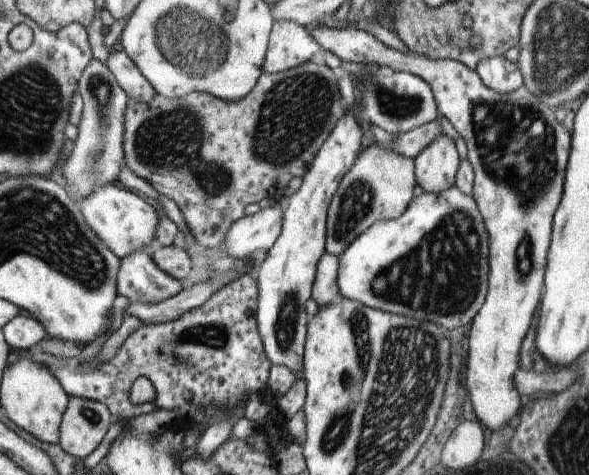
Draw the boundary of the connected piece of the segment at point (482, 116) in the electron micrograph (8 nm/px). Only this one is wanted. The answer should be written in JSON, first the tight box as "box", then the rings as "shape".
{"box":[304,26,570,431],"shape":[[[311,26],[304,27],[306,31],[317,41],[320,49],[333,53],[341,62],[342,61],[354,61],[354,63],[374,64],[377,66],[386,66],[396,70],[397,72],[408,72],[414,75],[420,76],[429,86],[435,99],[435,106],[437,113],[440,116],[446,117],[452,124],[452,127],[456,130],[456,133],[462,137],[466,145],[467,162],[471,165],[473,171],[473,186],[471,189],[472,199],[475,201],[479,214],[481,215],[486,233],[487,233],[487,247],[488,247],[488,273],[487,273],[487,290],[484,301],[480,306],[480,309],[476,312],[476,315],[472,317],[470,322],[470,330],[468,334],[468,349],[467,356],[465,358],[465,388],[469,393],[468,399],[471,401],[471,406],[476,416],[476,419],[480,425],[484,425],[486,429],[490,431],[500,431],[504,427],[510,427],[514,424],[514,419],[517,417],[517,413],[521,407],[519,400],[519,393],[516,387],[513,386],[512,377],[514,372],[518,369],[518,358],[521,341],[524,335],[526,335],[529,328],[530,320],[534,310],[538,307],[540,296],[543,292],[543,273],[544,266],[547,260],[548,251],[548,239],[550,239],[550,231],[553,220],[553,213],[556,211],[556,205],[560,201],[560,193],[562,193],[562,179],[564,179],[564,165],[566,165],[566,157],[568,157],[570,149],[570,133],[557,123],[554,118],[554,109],[549,105],[546,105],[544,101],[540,101],[537,97],[534,97],[523,85],[514,91],[499,94],[491,89],[488,89],[474,70],[470,70],[462,64],[462,62],[451,59],[439,59],[431,60],[427,57],[414,54],[414,53],[400,53],[398,50],[384,46],[379,40],[376,40],[370,32],[358,30],[355,26],[346,26],[345,28],[333,28],[332,26]]]}

